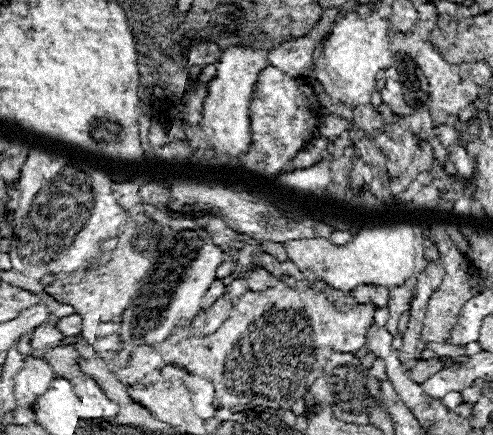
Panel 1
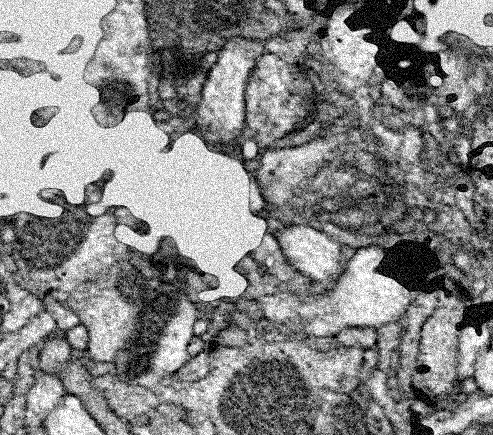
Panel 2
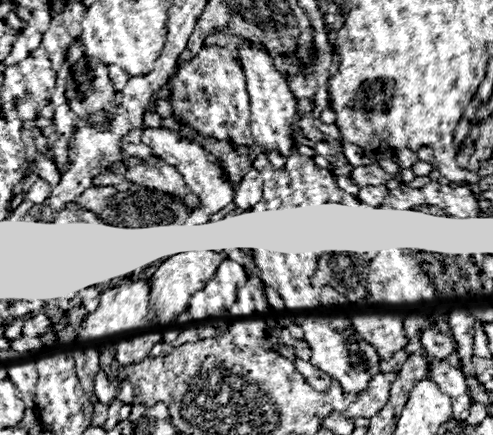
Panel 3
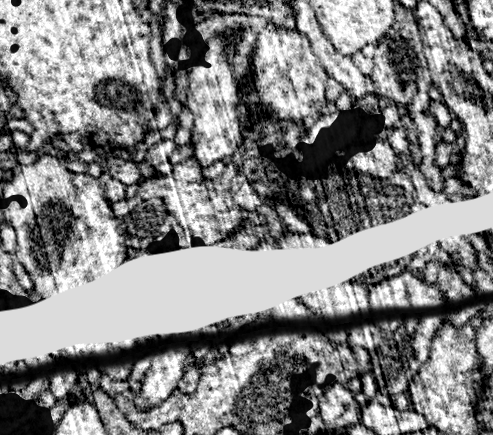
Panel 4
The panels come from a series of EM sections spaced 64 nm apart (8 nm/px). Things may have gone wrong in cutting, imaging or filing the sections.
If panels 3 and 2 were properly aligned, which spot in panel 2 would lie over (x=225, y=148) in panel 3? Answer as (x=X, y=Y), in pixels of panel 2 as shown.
(x=273, y=146)

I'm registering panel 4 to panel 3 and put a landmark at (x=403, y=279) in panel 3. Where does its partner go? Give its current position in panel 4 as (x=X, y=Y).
(x=92, y=241)

